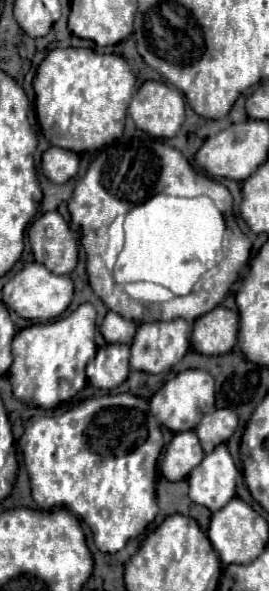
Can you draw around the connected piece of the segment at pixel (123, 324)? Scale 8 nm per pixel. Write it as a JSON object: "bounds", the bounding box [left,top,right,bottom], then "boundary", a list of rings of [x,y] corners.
{"bounds":[101,311,137,345],"boundary":[[[109,311],[101,323],[101,335],[105,337],[107,343],[125,343],[129,345],[135,337],[137,323],[121,317],[119,313]]]}

